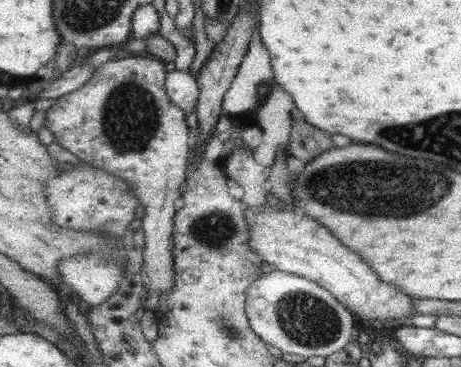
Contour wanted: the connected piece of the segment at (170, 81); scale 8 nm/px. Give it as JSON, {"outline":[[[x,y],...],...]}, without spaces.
{"outline":[[[174,70],[167,76],[167,93],[182,110],[195,112],[199,101],[200,87],[197,77],[189,71]]]}

